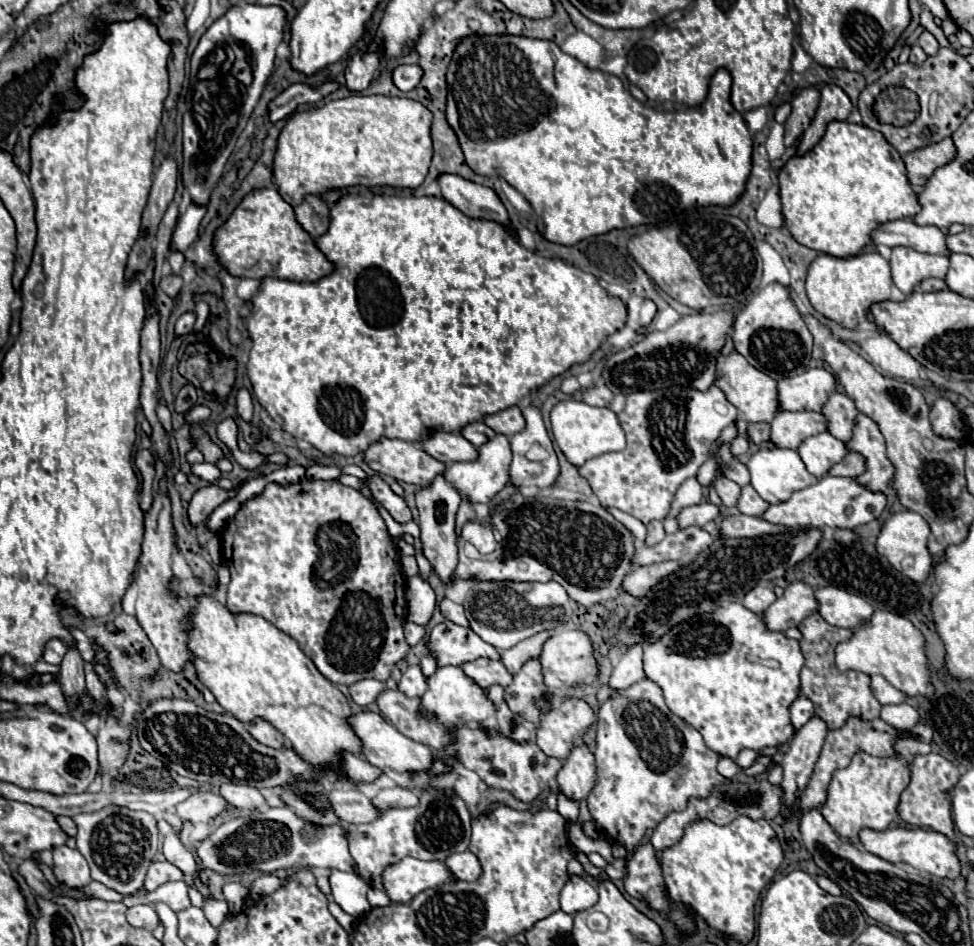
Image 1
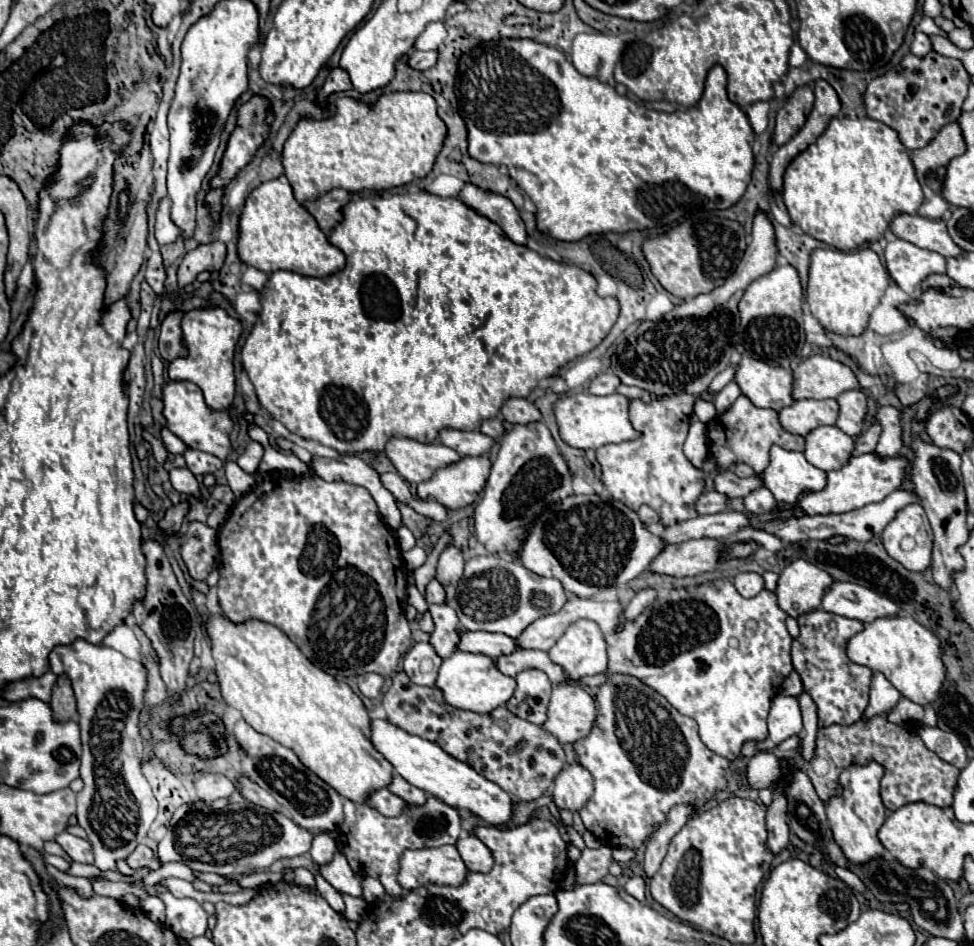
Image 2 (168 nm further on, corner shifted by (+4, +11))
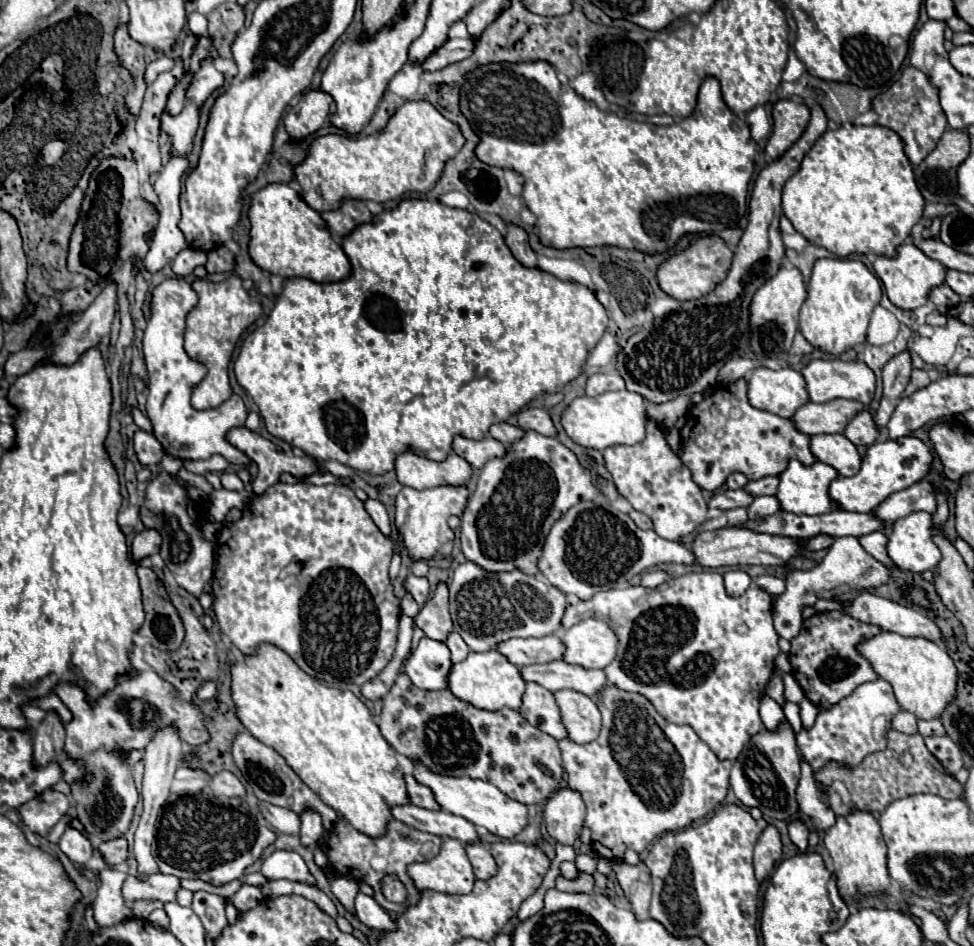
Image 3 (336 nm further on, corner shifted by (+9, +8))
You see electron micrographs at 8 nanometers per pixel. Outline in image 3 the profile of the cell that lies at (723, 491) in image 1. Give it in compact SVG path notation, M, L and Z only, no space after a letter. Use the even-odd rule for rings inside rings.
M766 476L760 480L750 480L744 486L744 492L752 494L752 496L764 496L764 494L776 494L776 476Z

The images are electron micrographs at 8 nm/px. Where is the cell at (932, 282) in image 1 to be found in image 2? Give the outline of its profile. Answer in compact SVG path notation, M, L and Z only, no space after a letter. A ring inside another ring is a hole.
M929 275L925 281L923 281L923 289L943 289L943 287L953 287L955 281L947 275Z

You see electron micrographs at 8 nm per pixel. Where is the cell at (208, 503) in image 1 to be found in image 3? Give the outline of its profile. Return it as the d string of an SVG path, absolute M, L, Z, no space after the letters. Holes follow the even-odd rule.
M142 530L134 536L134 542L132 542L132 558L138 562L146 556L152 556L160 550L160 544L162 544L162 536L158 530Z

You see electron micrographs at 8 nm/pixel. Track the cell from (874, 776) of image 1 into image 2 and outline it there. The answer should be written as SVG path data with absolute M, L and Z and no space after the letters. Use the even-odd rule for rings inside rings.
M875 761L869 765L853 765L845 769L839 777L843 785L843 795L833 797L827 805L827 819L835 837L835 843L841 847L843 855L853 865L863 865L871 859L879 859L885 855L885 847L877 839L877 831L885 823L885 807L879 795L879 781L883 777L883 767Z

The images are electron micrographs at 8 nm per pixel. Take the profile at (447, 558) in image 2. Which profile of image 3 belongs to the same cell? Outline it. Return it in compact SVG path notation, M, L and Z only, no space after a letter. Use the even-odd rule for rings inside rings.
M438 582L432 600L420 608L420 612L414 620L416 620L416 626L420 630L424 630L424 634L428 638L440 640L440 642L446 640L448 632L452 630L452 618L448 612L448 584L446 582Z

